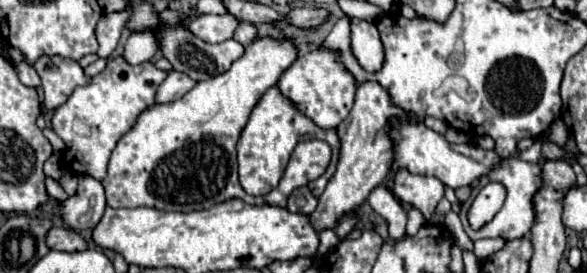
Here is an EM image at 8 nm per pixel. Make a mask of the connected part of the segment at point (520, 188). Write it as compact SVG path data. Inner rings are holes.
M506 157L506 159L502 159L498 165L492 167L492 171L490 171L488 175L484 175L484 177L480 179L480 185L472 190L468 201L462 203L460 219L462 219L462 227L464 227L466 235L468 235L472 241L484 239L484 237L504 237L506 241L510 241L510 239L518 239L518 237L528 235L530 229L532 229L532 225L534 225L534 221L536 221L536 211L534 211L532 199L534 199L534 195L538 193L538 189L542 187L542 183L544 183L544 181L542 181L542 163L540 163L540 161L538 161L538 163L526 163L526 161L516 159L516 157ZM488 181L500 181L502 185L506 185L508 195L506 195L504 207L494 215L494 219L492 219L490 223L486 223L484 227L480 227L478 231L474 231L474 229L470 227L470 223L468 223L468 219L466 219L466 213L468 213L468 209L470 209L470 205L472 205L480 187L484 187Z

